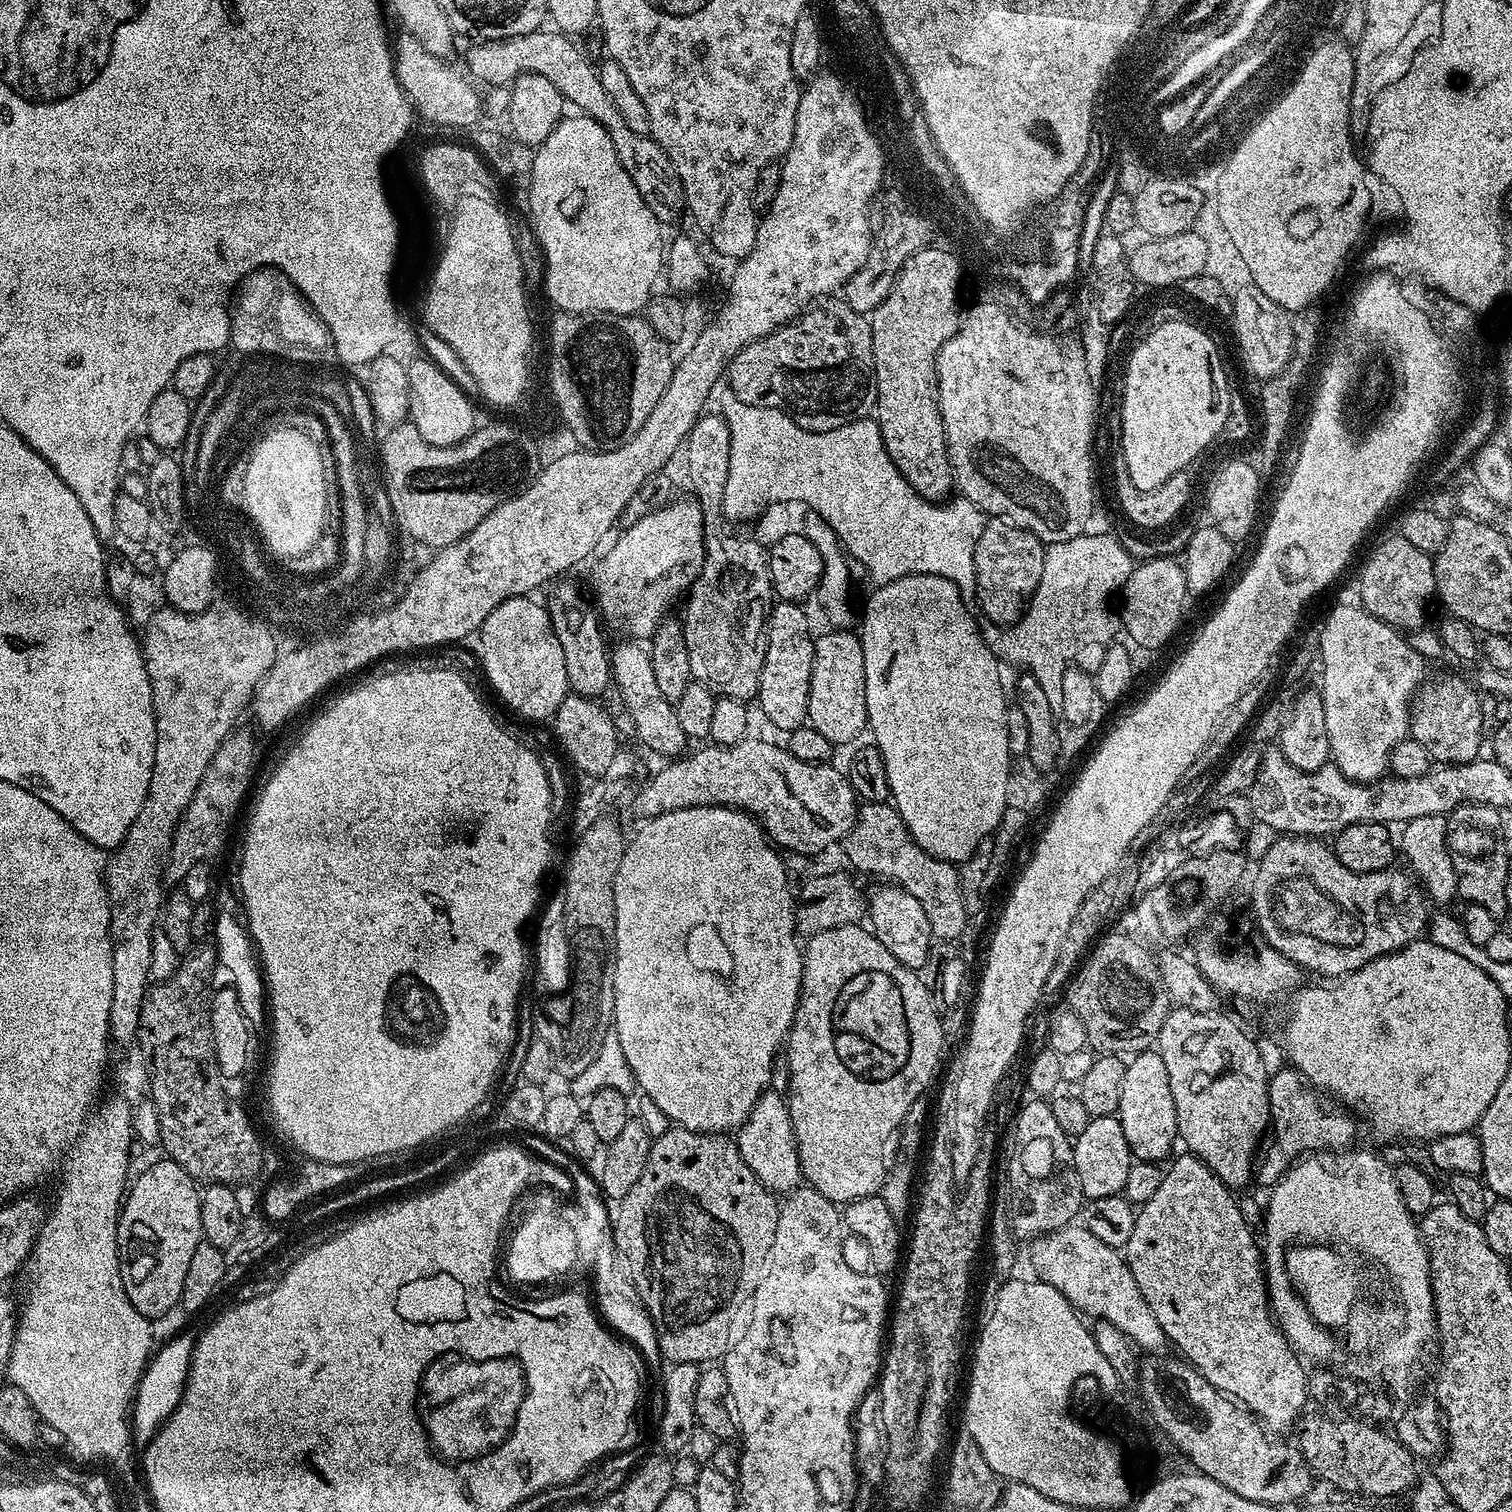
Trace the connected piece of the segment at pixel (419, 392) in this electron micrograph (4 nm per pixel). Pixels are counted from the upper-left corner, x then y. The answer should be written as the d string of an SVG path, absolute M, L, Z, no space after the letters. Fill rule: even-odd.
M431 359L425 363L413 364L412 400L408 407L410 422L434 446L450 447L462 442L477 427L478 421L472 413L468 396Z

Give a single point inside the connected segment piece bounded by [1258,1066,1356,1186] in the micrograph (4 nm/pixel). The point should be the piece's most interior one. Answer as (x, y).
(1302, 1121)

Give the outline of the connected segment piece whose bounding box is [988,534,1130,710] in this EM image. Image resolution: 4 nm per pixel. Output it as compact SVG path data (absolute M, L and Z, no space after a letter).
M1083 534L1066 542L1047 545L1042 562L1042 578L1032 596L1030 607L1020 617L1018 626L1005 627L1001 631L1004 633L1000 640L988 640L988 648L996 655L997 660L1005 665L1017 664L1024 668L1020 670L1027 670L1031 676L1038 678L1038 686L1042 686L1053 710L1059 710L1062 706L1062 676L1069 666L1081 668L1091 674L1099 673L1102 662L1114 643L1113 620L1108 613L1108 593L1124 579L1129 558L1130 555L1124 556L1120 553L1116 544L1105 536Z

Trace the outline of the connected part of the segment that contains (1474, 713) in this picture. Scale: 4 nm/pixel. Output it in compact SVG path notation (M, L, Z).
M1456 676L1430 684L1415 697L1410 709L1411 739L1417 740L1433 761L1445 765L1472 763L1481 755L1480 743L1486 740L1486 721L1480 709L1481 693Z

